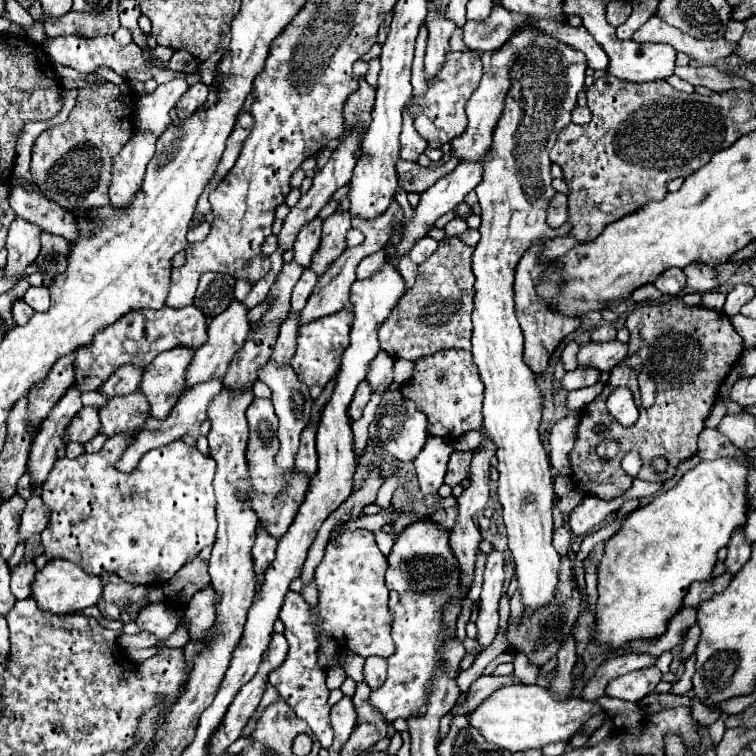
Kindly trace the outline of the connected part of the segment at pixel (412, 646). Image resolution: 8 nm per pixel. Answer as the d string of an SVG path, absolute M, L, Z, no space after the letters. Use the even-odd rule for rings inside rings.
M413 522L409 524L401 536L395 540L391 554L387 556L387 574L385 574L385 584L389 588L389 610L393 614L393 640L395 640L395 654L387 658L389 670L387 670L387 680L381 688L371 692L369 702L385 714L389 722L397 718L409 718L411 714L423 714L425 708L425 692L429 690L429 682L433 676L433 670L437 666L437 646L439 638L443 638L443 626L441 626L441 610L443 606L453 600L459 590L459 566L455 562L455 556L449 548L449 532L435 522Z

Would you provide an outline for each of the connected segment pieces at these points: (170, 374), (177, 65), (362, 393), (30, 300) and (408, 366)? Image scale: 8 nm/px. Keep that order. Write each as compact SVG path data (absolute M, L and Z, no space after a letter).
M173 348L159 354L145 370L139 390L149 402L149 416L163 420L175 406L185 386L185 368L189 366L193 350Z
M175 50L171 60L167 62L167 70L183 70L187 64L195 62L197 65L201 64L193 54L189 54L187 50Z
M363 380L361 386L357 386L357 392L355 392L355 396L353 396L353 400L351 400L351 406L349 406L349 410L347 410L347 416L351 418L351 422L355 422L355 420L361 418L363 408L365 408L365 404L369 402L369 398L371 398L371 386L369 386L369 382Z
M31 286L23 300L35 310L35 312L45 312L49 308L49 288L45 286Z
M403 358L395 360L395 382L397 384L407 382L411 378L411 374L413 374L413 362L403 360Z

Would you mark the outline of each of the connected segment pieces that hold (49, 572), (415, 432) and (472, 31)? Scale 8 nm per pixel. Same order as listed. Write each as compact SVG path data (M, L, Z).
M63 558L49 560L41 570L35 574L35 582L31 582L33 598L41 610L49 610L53 614L71 614L77 610L83 610L87 606L95 606L101 596L101 580L99 576L87 574L83 568L75 566L73 562L67 562Z
M387 390L379 402L375 420L369 426L369 434L375 444L381 444L397 460L413 462L427 440L427 418L423 412L419 412L415 408L415 404L411 400L403 398L403 394L399 390Z
M495 4L489 18L483 22L469 20L463 28L463 42L471 50L487 52L499 50L515 30L527 26L527 18L523 14L515 14L505 10L501 4Z

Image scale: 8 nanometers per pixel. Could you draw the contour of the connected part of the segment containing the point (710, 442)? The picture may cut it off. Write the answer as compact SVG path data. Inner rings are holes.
M705 428L699 434L699 450L697 450L697 454L703 460L739 458L739 462L747 464L745 452L739 452L723 434L719 434L719 430L711 430L711 428Z

